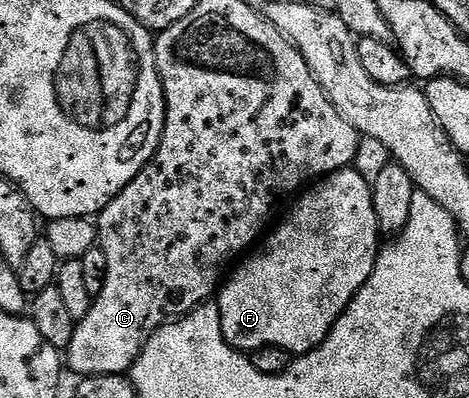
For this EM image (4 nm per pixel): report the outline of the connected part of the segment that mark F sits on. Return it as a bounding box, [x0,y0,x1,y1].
[217,171,380,357]

